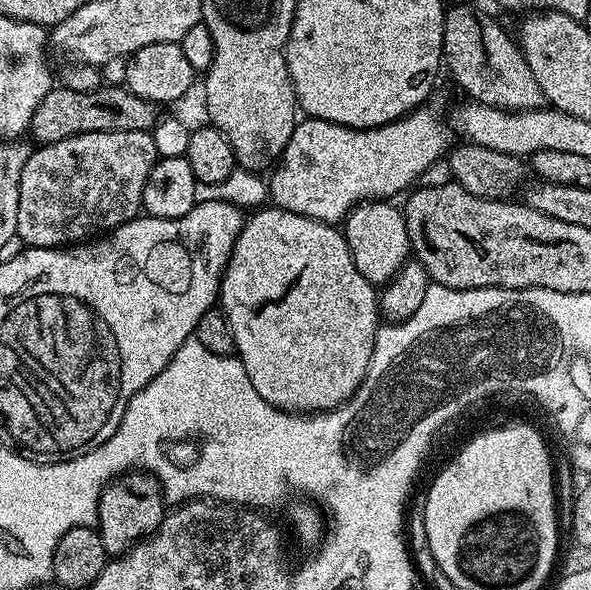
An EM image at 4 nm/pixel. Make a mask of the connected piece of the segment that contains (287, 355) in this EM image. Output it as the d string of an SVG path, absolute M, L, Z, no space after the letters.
M275 207L253 213L236 237L220 281L218 305L232 328L236 353L250 375L250 383L254 383L254 391L275 409L293 415L337 409L355 395L368 374L376 330L382 321L377 290L358 271L343 232L335 224Z

